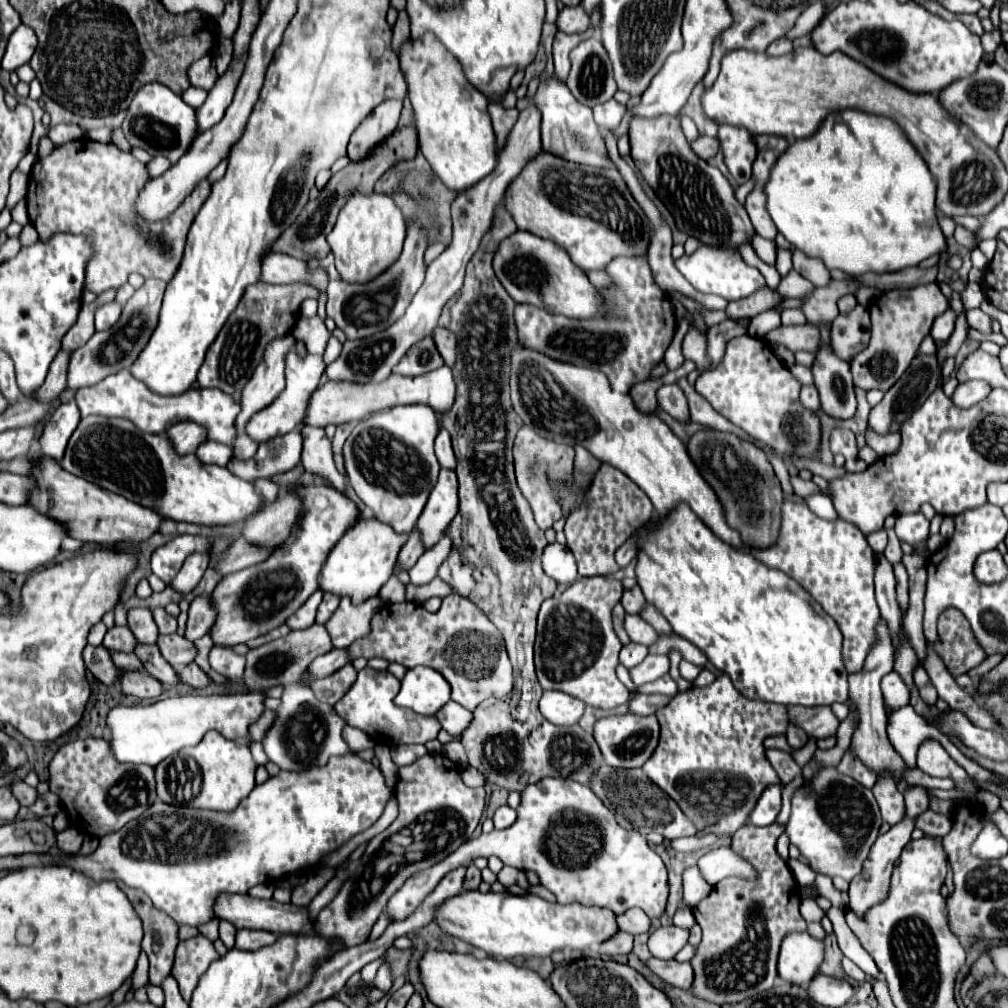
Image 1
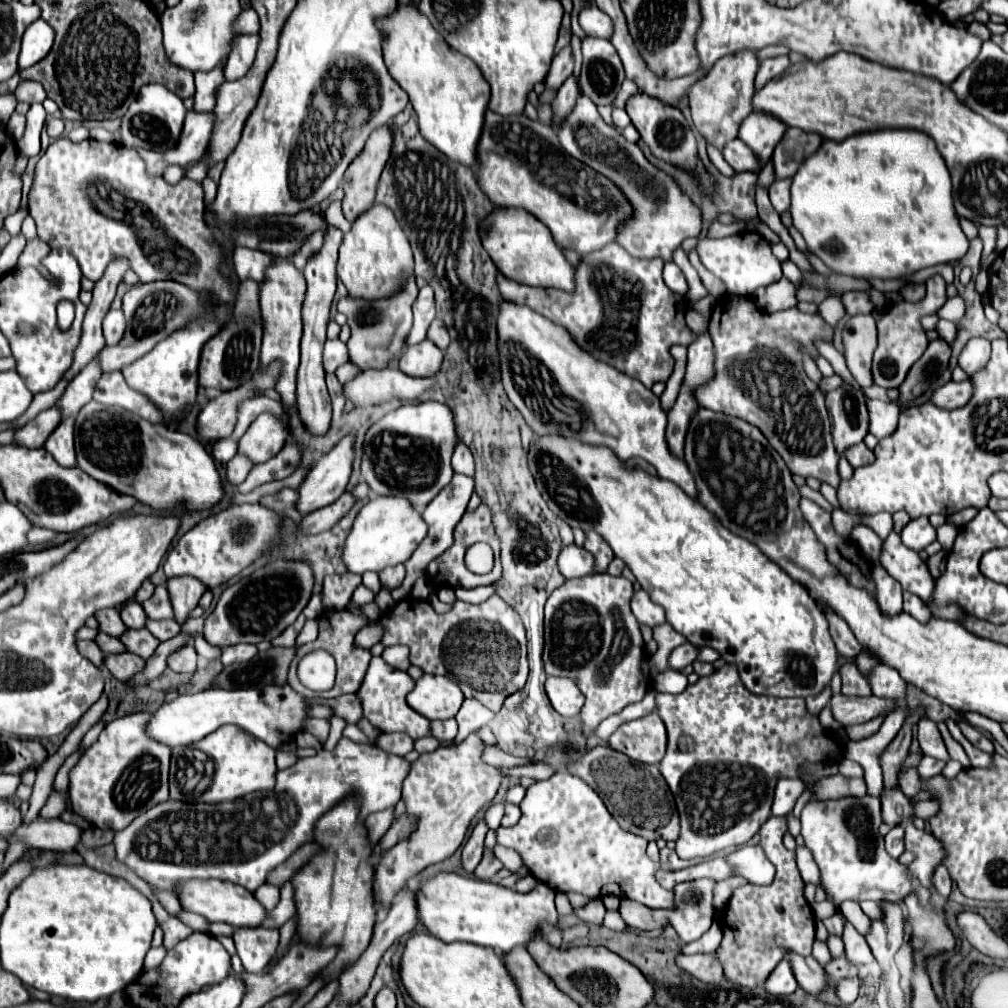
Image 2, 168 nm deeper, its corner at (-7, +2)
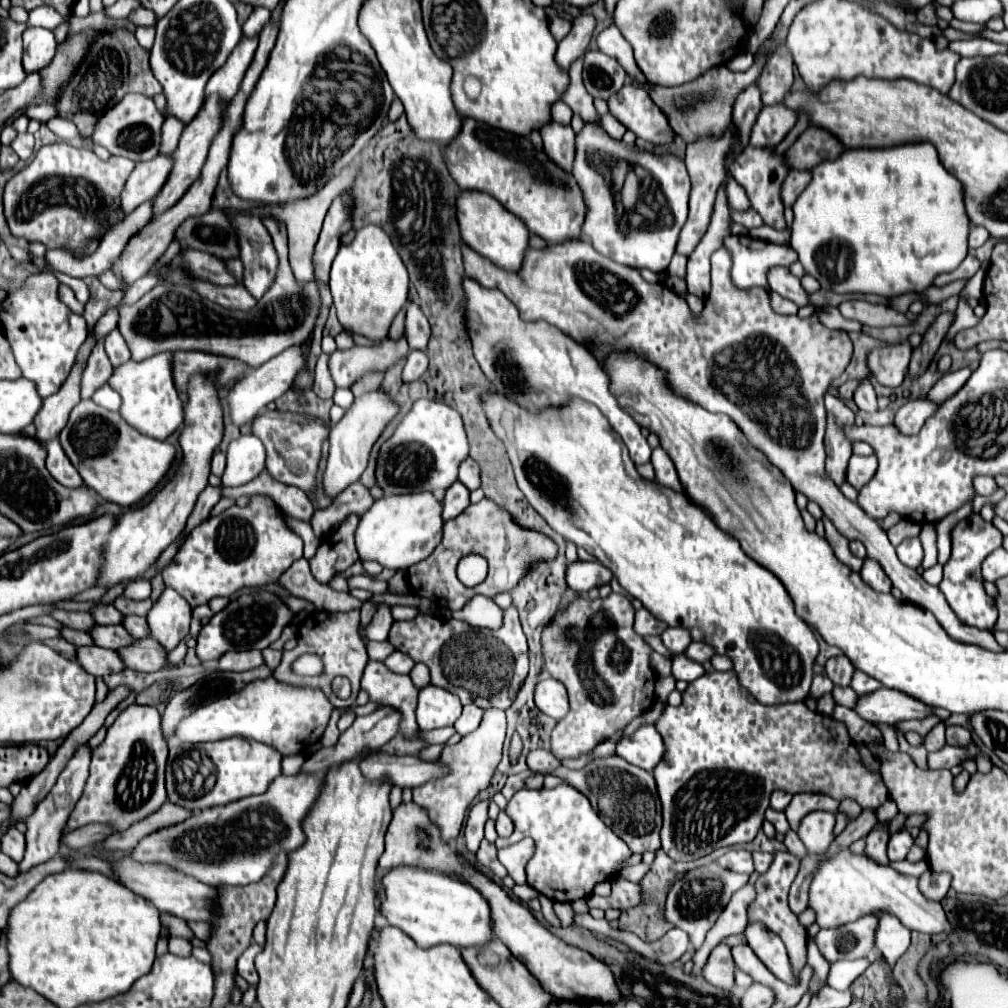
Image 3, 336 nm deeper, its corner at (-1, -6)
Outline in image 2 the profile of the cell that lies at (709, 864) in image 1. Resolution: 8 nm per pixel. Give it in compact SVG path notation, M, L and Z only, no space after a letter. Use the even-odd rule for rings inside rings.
M742 846L728 854L728 862L736 868L736 874L744 876L750 884L770 884L774 878L774 866L760 846Z

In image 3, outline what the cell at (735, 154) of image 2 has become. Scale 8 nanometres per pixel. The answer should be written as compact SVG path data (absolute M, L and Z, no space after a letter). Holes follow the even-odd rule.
M744 146L742 152L734 158L734 162L730 166L730 174L746 190L752 208L764 218L764 224L768 224L776 230L786 230L786 222L784 222L784 214L782 214L784 206L780 200L780 186L788 174L788 168L784 166L782 156L776 156L772 152L772 148Z

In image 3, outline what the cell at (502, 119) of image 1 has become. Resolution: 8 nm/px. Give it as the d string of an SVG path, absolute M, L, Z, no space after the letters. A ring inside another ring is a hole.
M464 118L460 134L454 138L454 142L448 148L442 150L442 154L448 162L448 170L452 172L452 178L458 182L460 188L488 192L506 210L522 218L532 234L544 238L548 244L582 240L582 224L584 224L584 216L588 214L588 206L584 204L584 194L580 192L576 178L570 172L562 170L556 162L552 162L542 148L534 148L526 136L492 128L474 118Z

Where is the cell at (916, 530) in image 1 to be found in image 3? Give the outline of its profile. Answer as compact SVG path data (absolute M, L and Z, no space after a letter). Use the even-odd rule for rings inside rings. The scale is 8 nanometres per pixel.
M920 538L902 540L896 546L896 554L898 554L902 564L906 564L910 568L918 568L922 564L922 558L924 558L924 550L922 550L922 544L920 544Z

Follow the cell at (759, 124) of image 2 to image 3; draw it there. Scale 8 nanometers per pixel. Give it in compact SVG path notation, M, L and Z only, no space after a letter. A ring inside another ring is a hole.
M784 104L764 106L752 126L748 144L756 148L774 148L784 140L784 136L794 124L796 112L786 108Z

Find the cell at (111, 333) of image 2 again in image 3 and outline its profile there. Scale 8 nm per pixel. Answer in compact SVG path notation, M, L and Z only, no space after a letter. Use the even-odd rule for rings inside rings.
M114 328L114 330L106 336L104 346L106 346L106 354L108 354L108 358L110 358L110 362L112 362L114 368L130 360L130 350L128 350L122 334L118 332L118 328Z

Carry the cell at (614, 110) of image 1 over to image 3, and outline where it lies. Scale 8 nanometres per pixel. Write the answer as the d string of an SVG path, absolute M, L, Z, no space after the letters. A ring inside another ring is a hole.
M606 114L606 116L602 116L602 120L600 120L600 126L612 136L612 138L616 138L616 140L620 140L622 136L624 136L624 132L626 132L626 128L614 118L614 116L610 116L610 114Z

